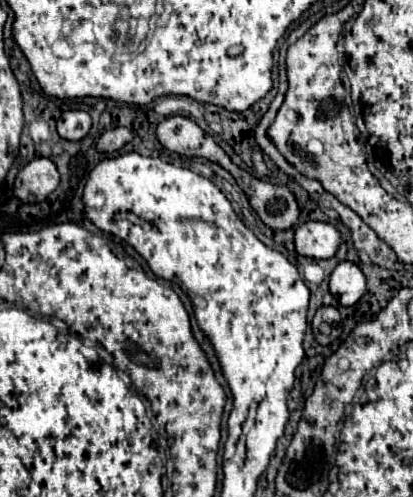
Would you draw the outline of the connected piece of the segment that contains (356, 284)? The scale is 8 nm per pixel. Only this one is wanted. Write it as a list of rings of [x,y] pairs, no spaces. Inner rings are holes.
[[[349,261],[339,263],[331,273],[329,291],[339,301],[339,305],[343,305],[343,307],[355,305],[361,299],[361,295],[365,293],[363,271],[355,263],[349,263]]]

